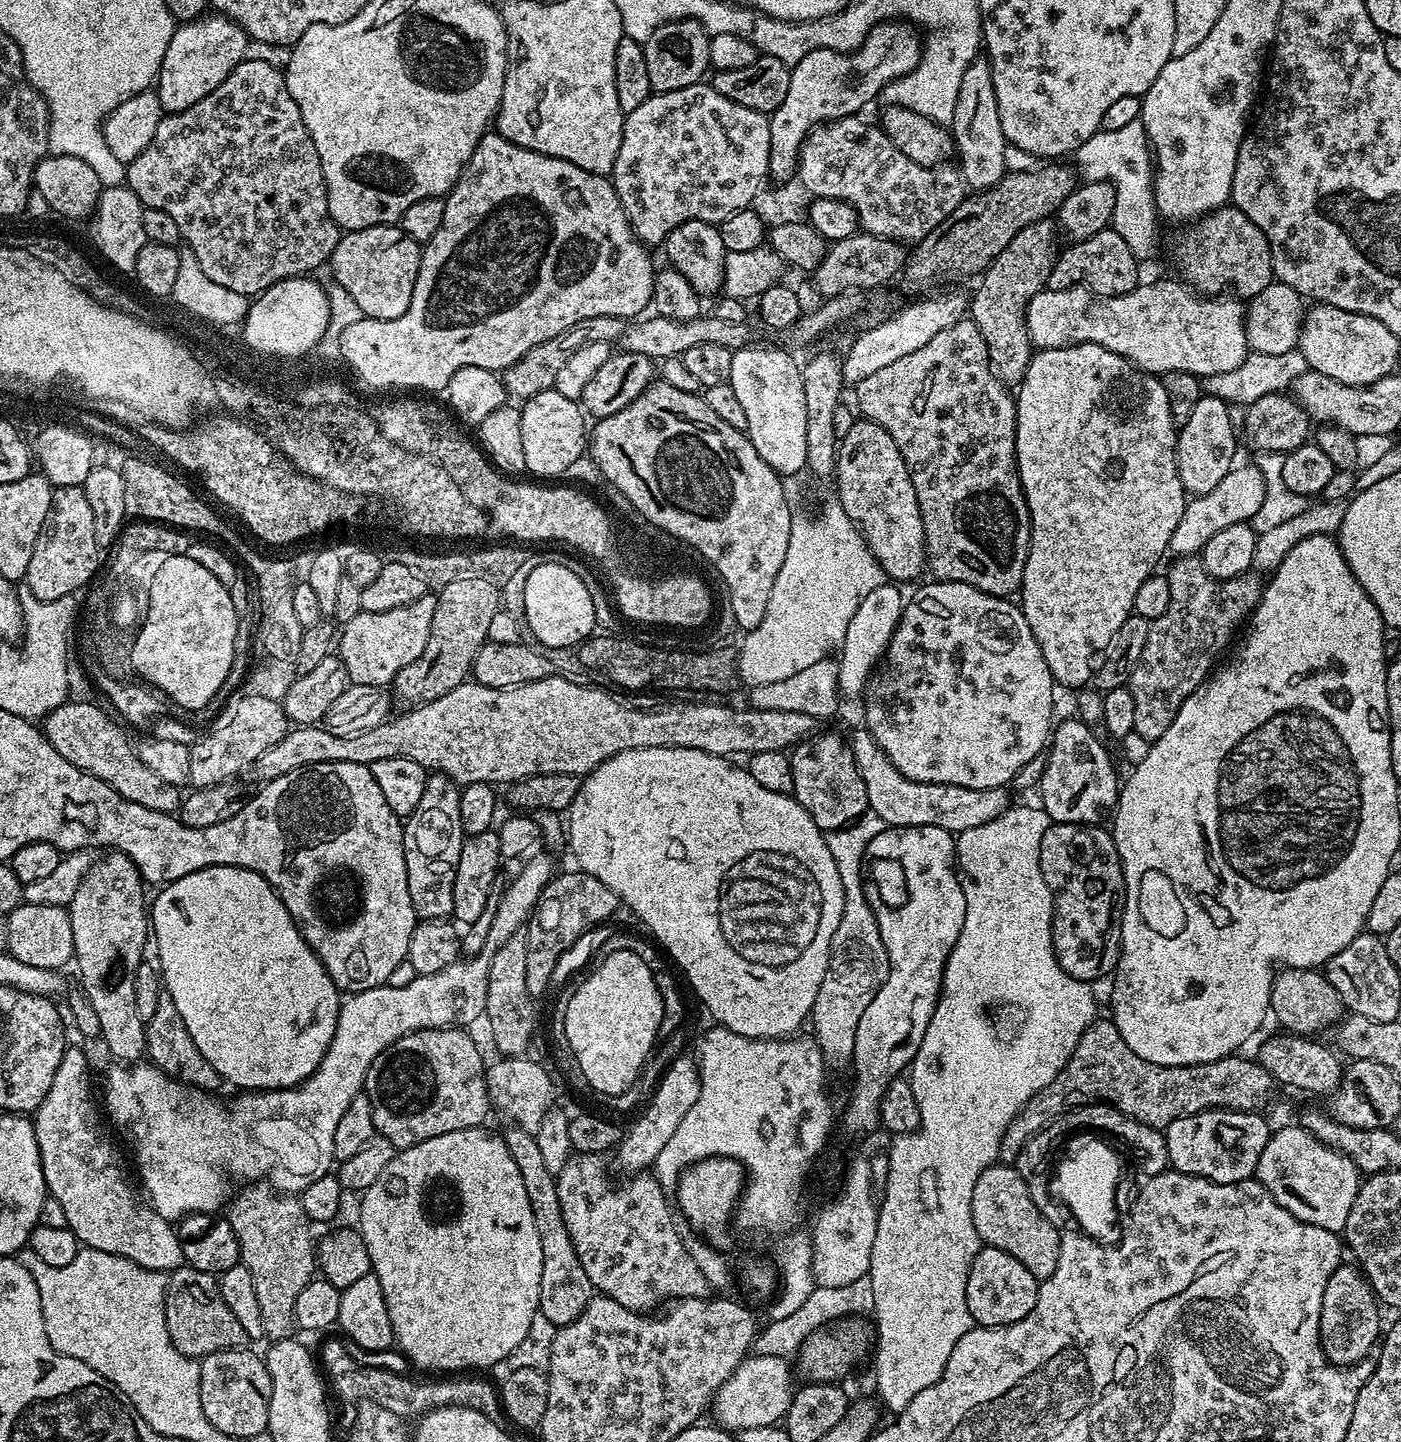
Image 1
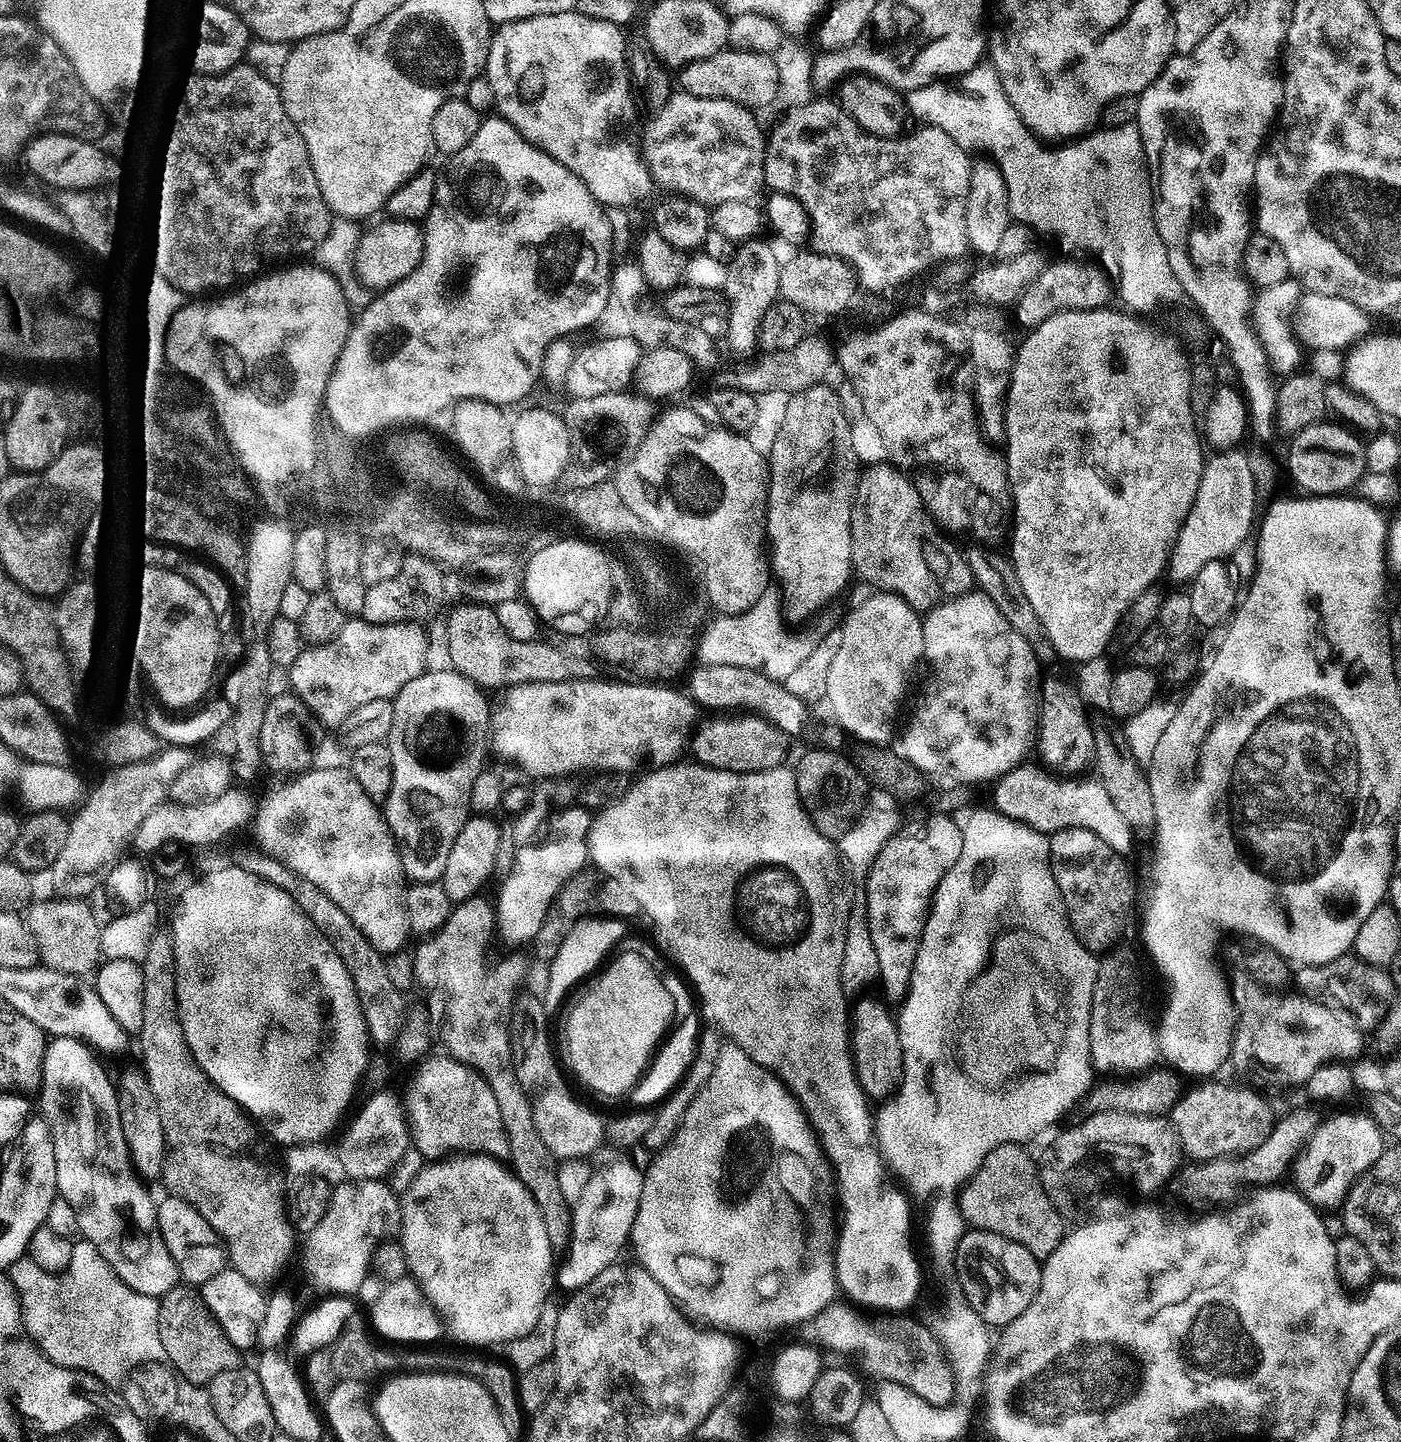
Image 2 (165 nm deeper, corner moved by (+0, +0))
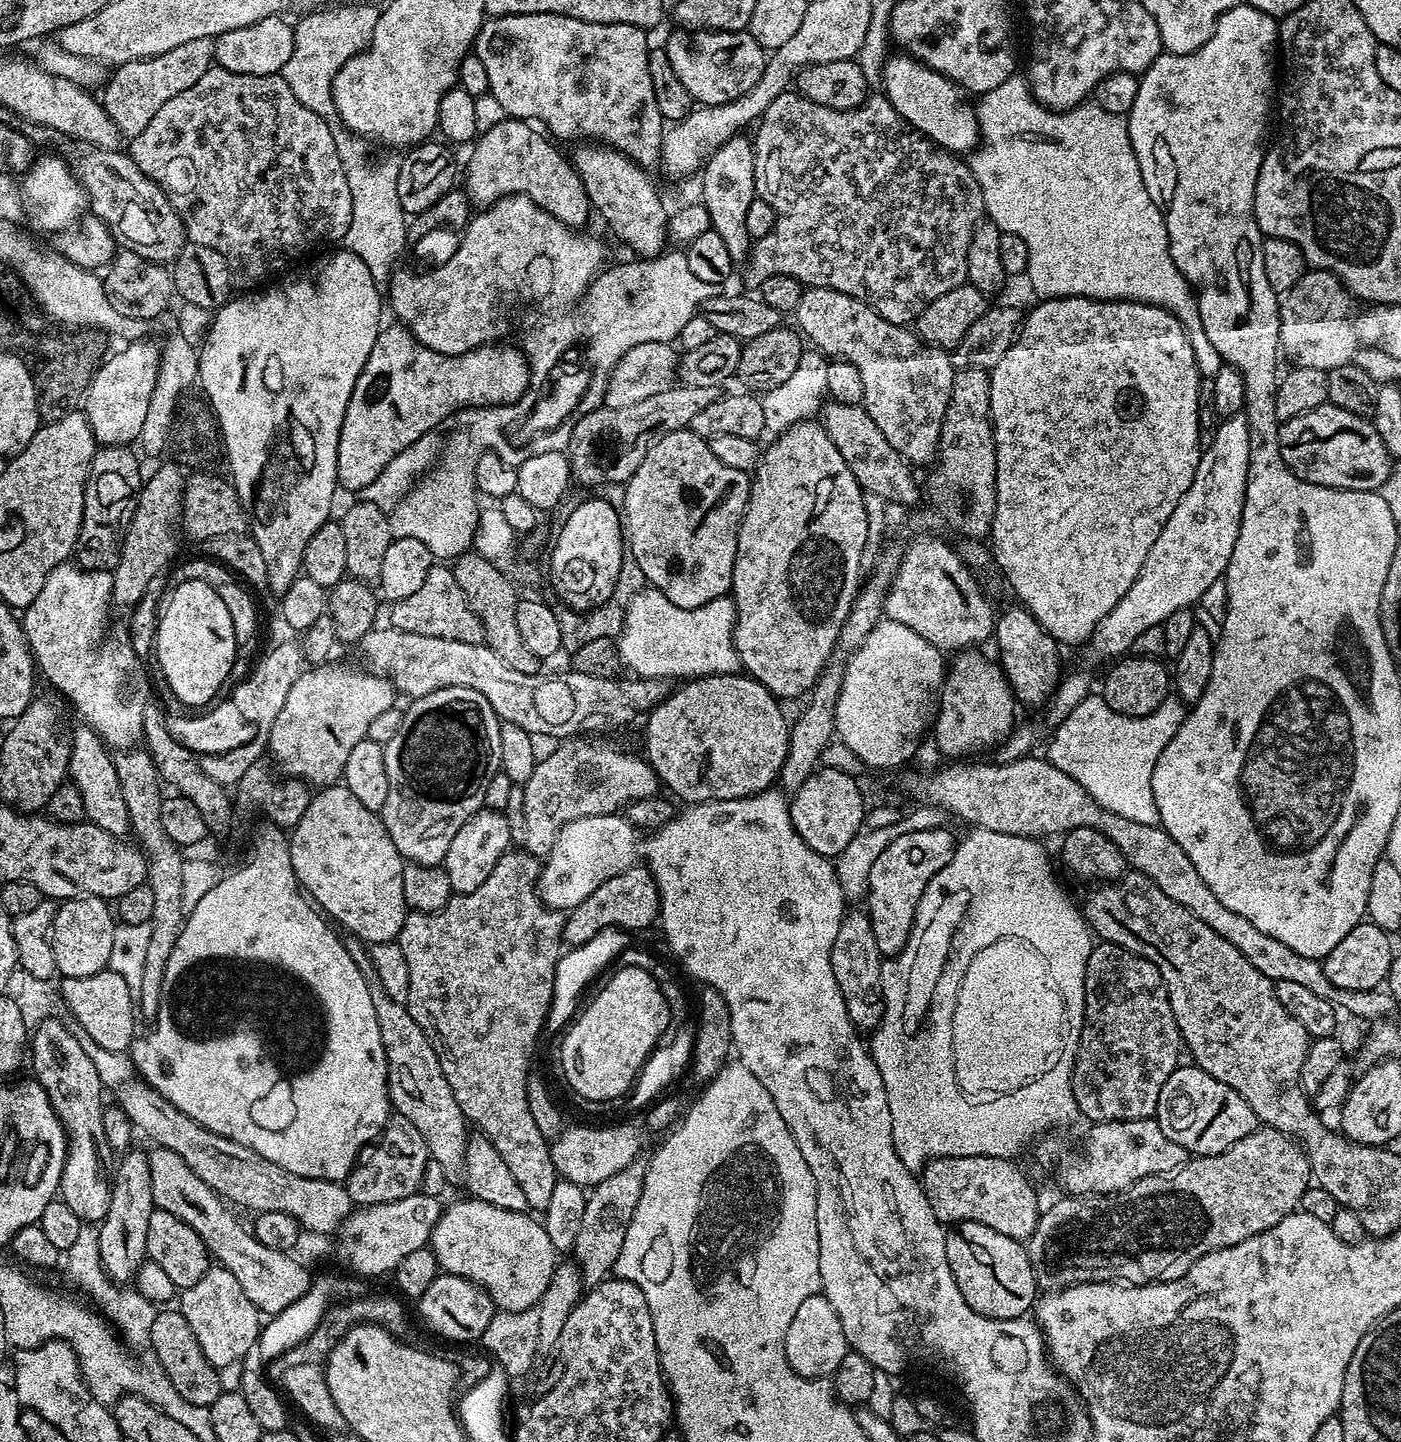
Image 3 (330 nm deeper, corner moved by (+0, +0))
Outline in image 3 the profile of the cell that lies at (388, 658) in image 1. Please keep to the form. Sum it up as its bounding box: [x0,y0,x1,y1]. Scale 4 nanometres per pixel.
[267,666,398,786]

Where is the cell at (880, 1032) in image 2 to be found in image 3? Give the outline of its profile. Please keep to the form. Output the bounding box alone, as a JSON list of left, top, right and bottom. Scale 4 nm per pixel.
[832,906,884,1026]

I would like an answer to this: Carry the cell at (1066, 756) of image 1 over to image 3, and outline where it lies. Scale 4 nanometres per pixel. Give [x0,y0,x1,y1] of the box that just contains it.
[994,606,1062,704]

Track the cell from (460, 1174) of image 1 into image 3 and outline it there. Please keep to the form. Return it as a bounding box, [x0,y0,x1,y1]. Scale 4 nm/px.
[430,1199,558,1312]

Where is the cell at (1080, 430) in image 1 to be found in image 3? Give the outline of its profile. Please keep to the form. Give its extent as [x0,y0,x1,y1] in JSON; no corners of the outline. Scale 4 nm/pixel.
[990,296,1202,645]

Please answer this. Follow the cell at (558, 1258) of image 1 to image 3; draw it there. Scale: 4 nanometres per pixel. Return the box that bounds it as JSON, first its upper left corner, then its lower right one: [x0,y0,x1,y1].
[398,850,565,1210]

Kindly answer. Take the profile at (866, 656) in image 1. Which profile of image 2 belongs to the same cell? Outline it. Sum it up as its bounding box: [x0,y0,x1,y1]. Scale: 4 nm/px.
[824,591,924,746]

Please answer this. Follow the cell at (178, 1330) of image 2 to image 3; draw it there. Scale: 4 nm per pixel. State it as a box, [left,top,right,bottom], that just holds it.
[148,1310,221,1409]

